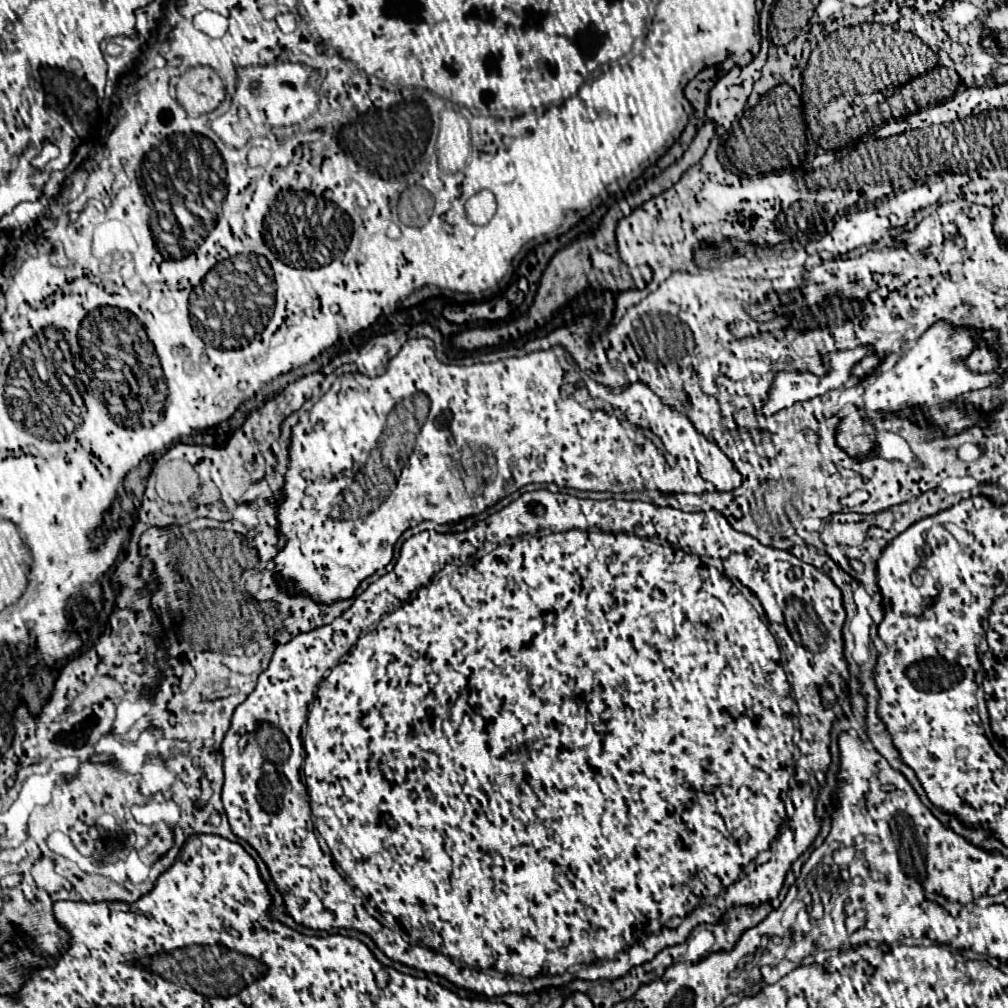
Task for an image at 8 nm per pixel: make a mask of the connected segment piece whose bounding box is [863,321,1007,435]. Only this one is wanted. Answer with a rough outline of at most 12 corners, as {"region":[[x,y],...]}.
{"region":[[943,321],[863,393],[889,419],[947,435],[987,423],[955,401],[1007,373],[973,373],[975,331]]}

